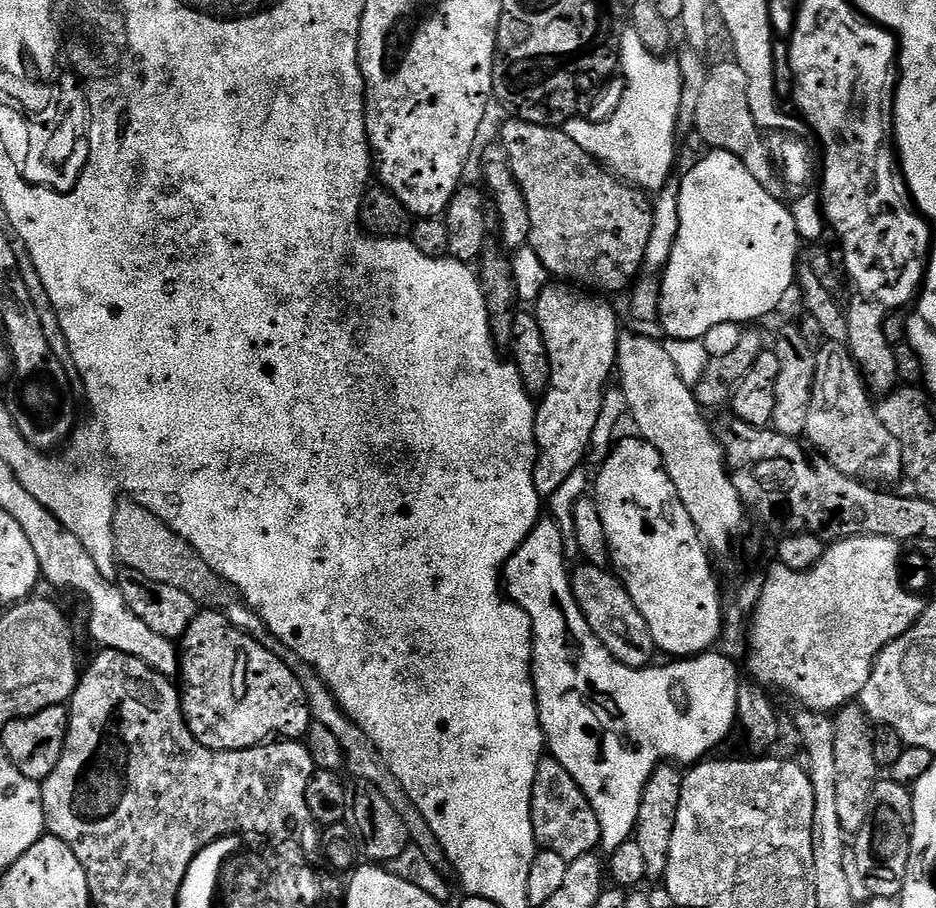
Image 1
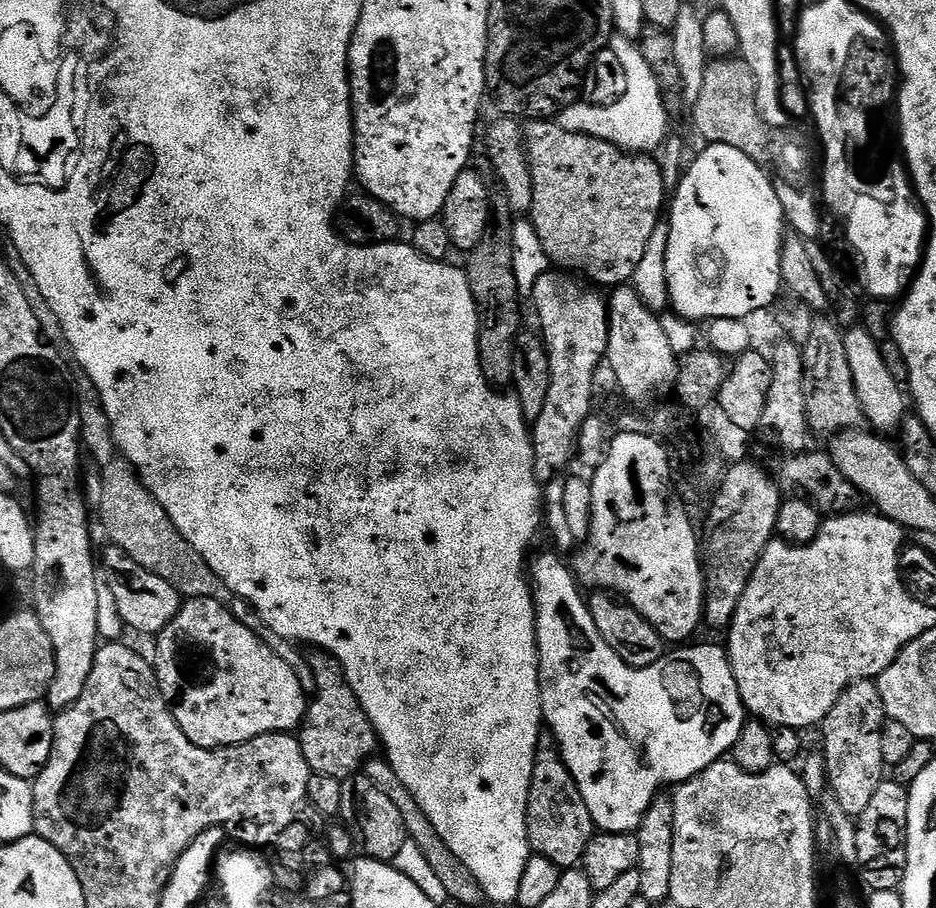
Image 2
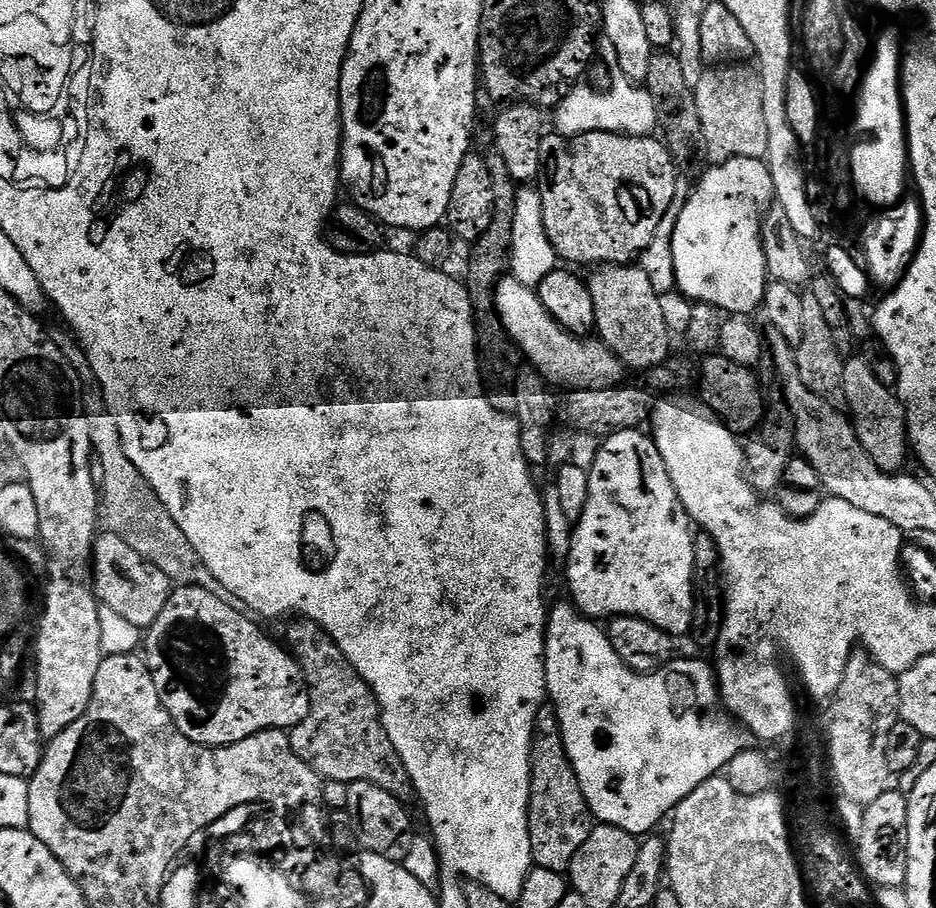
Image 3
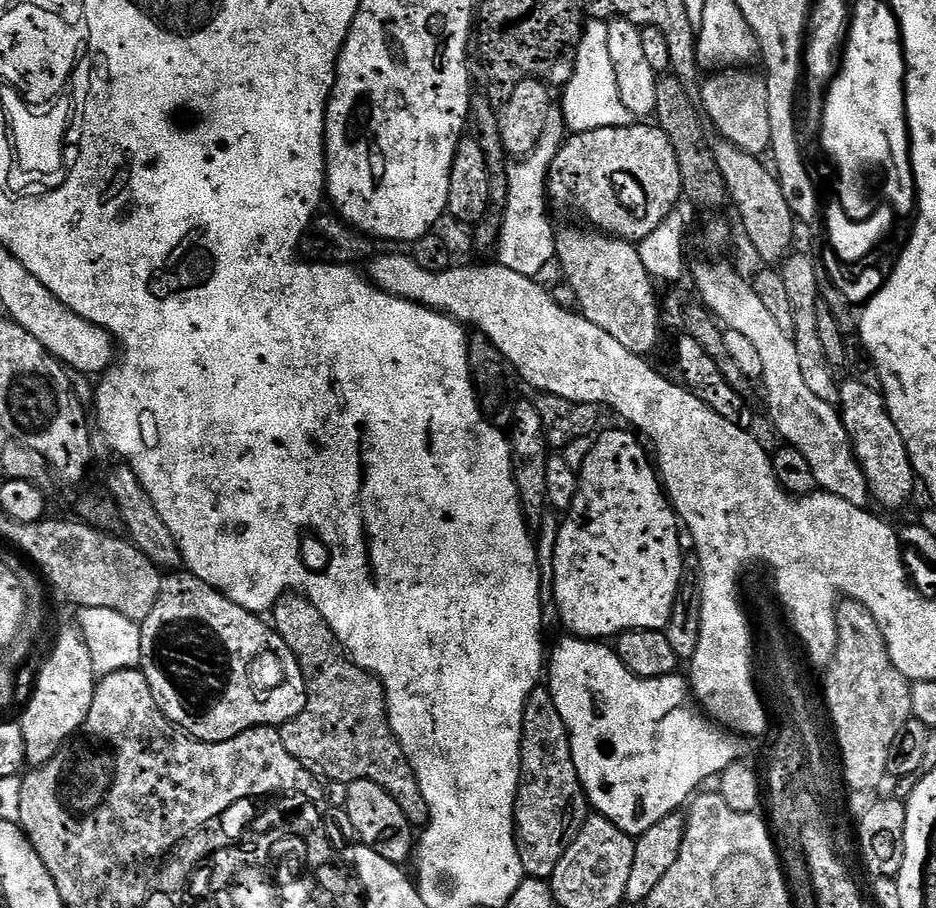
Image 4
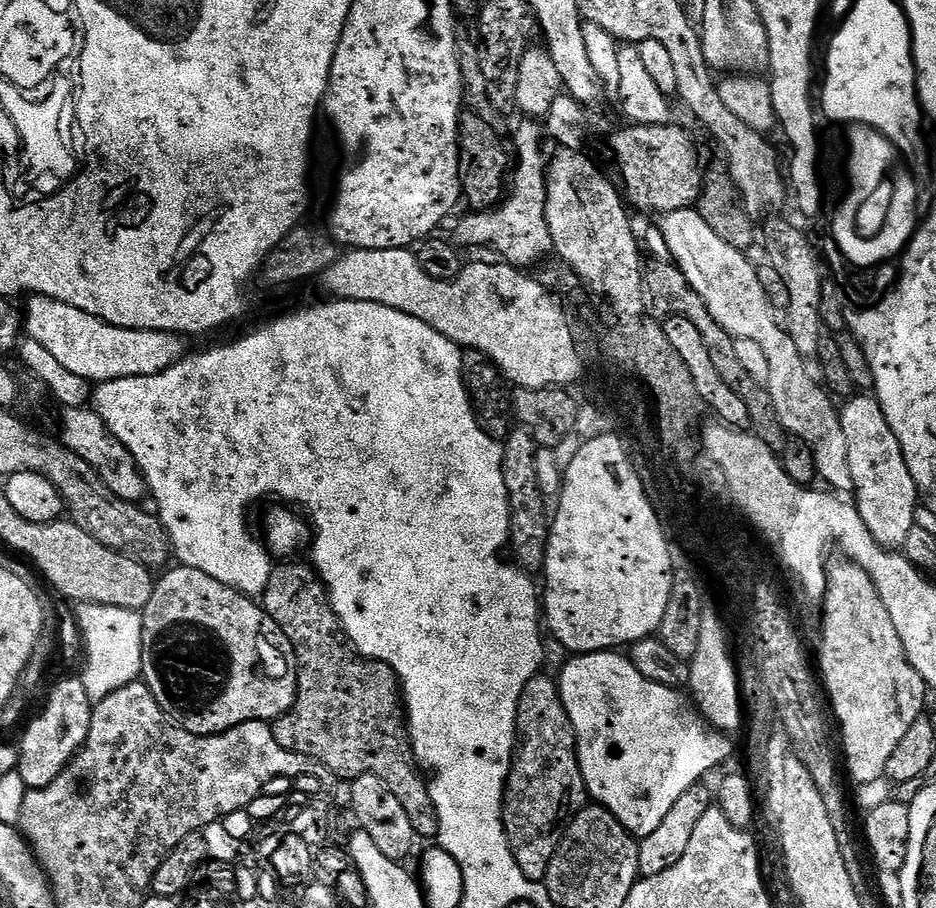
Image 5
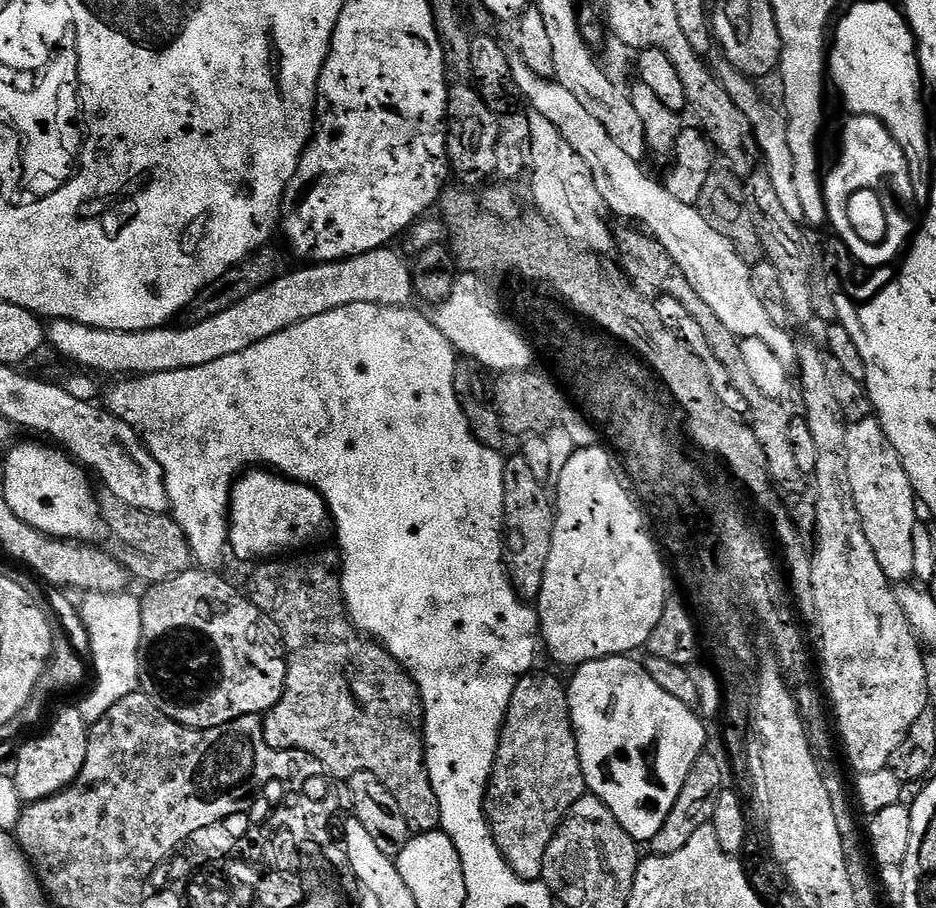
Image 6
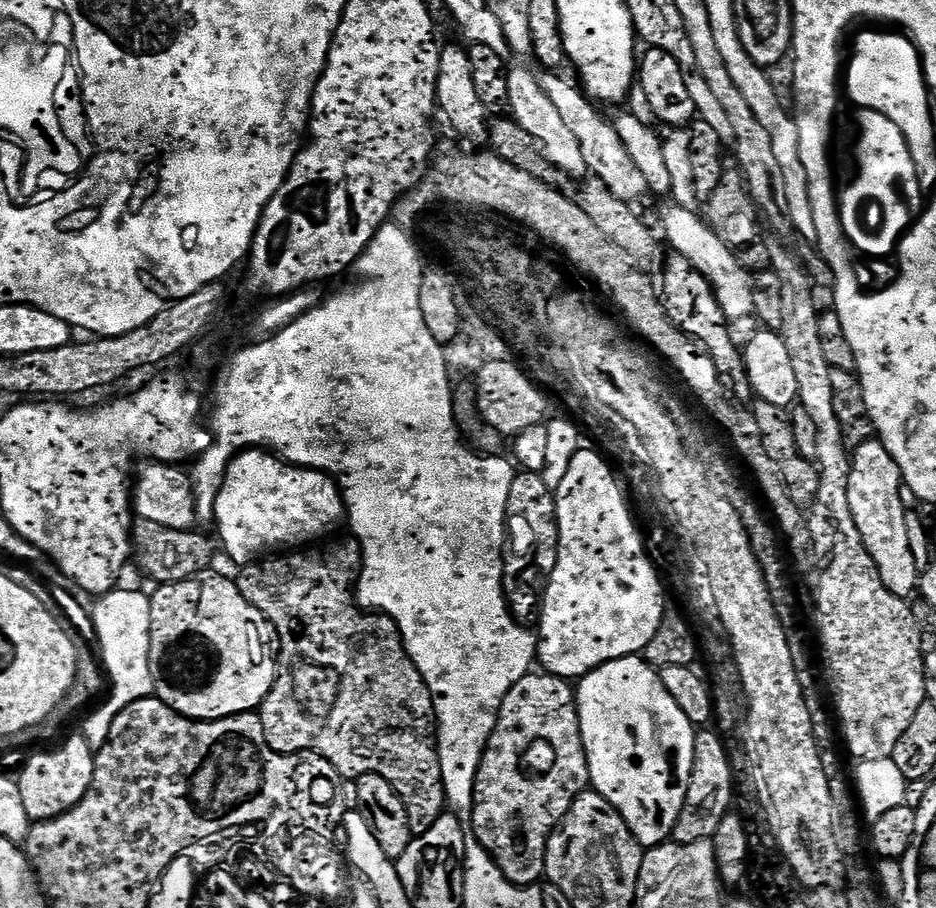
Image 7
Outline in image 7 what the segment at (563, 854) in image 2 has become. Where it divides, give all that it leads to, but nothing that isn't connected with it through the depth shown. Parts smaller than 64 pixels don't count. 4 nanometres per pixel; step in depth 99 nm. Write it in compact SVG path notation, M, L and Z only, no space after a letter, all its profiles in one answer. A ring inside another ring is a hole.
M536 675L523 676L500 702L496 725L488 735L488 745L478 766L470 813L471 835L488 851L506 879L521 886L541 883L548 839L566 810L570 810L574 798L578 798L590 784L573 685L561 676Z

